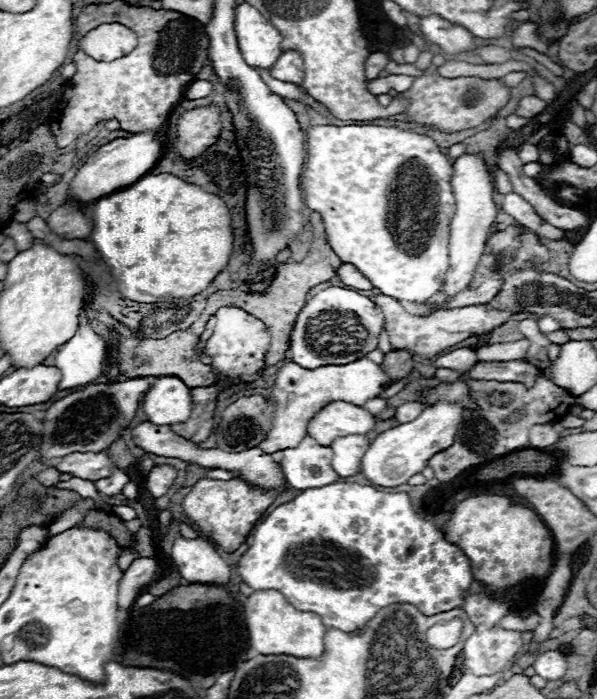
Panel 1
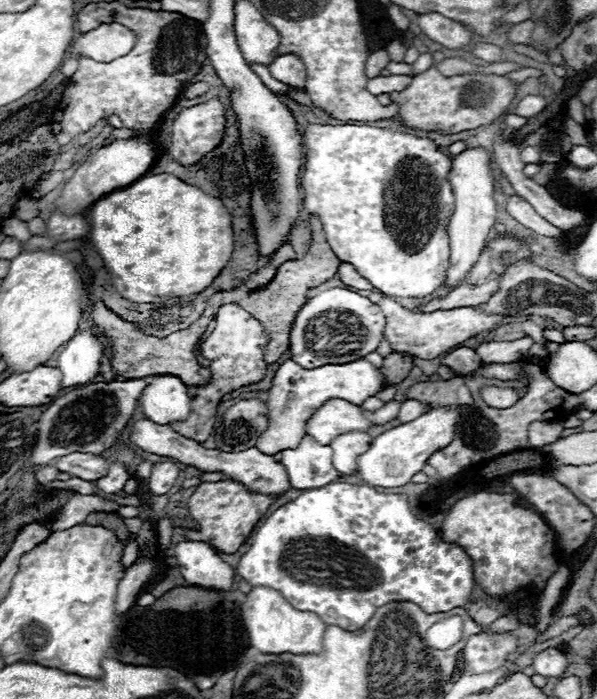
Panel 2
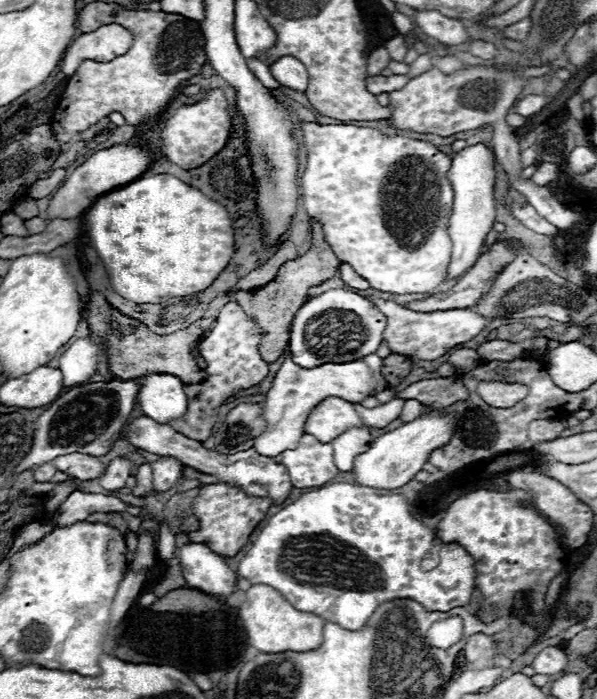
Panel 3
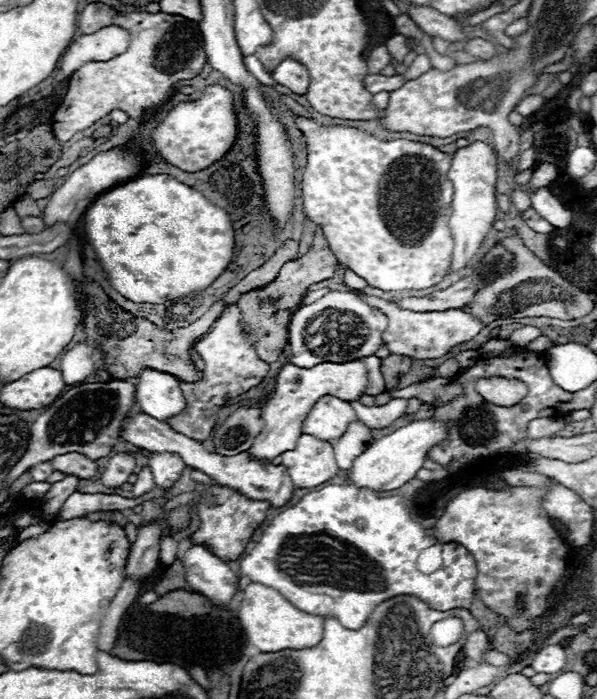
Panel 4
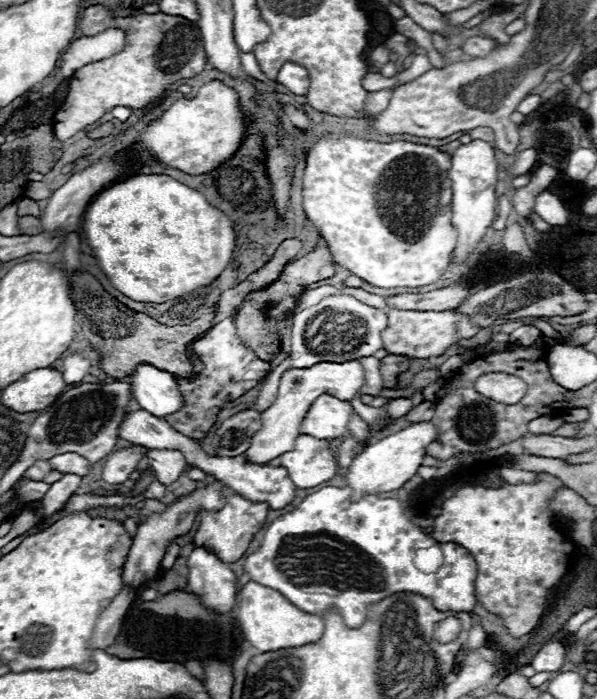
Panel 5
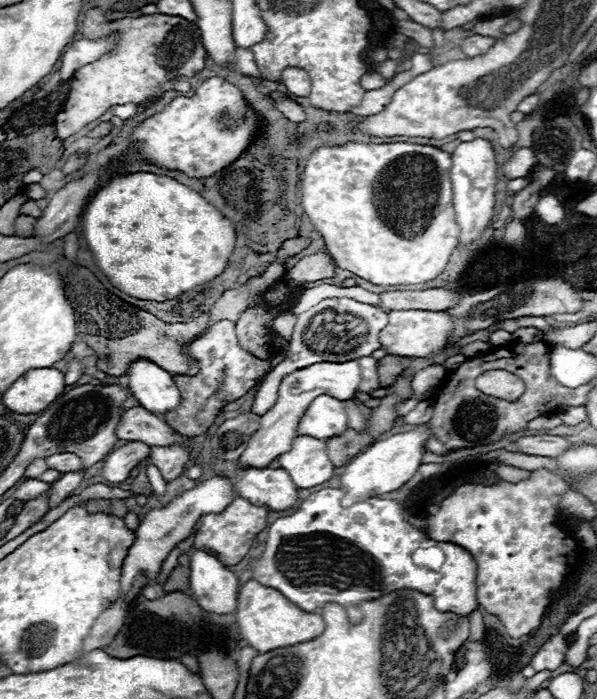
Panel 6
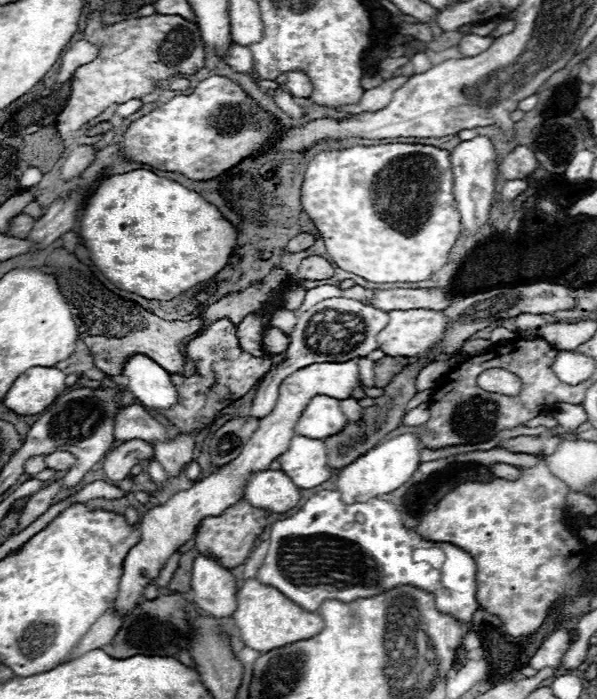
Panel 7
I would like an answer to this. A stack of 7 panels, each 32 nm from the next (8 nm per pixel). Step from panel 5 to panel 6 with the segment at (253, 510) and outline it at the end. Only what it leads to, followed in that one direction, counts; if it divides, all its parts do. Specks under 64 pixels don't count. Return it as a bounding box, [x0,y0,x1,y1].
[194,498,268,566]

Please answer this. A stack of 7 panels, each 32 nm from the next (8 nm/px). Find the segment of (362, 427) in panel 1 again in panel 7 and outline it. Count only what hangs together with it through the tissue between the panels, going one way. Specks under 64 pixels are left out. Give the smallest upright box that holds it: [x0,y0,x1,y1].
[294,394,346,440]

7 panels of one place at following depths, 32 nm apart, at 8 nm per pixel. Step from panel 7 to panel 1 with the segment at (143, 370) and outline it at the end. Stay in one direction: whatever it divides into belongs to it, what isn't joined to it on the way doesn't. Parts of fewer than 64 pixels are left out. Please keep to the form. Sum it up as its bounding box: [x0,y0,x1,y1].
[142,376,192,424]

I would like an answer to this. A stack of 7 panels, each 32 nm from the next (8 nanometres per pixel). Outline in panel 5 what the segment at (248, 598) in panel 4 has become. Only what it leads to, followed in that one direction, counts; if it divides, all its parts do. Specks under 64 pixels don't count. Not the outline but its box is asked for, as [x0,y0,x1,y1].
[236,580,324,652]

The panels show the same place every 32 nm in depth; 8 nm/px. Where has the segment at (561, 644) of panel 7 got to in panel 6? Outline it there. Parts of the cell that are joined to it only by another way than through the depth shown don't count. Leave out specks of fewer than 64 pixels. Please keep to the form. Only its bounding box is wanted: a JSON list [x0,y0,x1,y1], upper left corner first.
[530,632,568,672]

